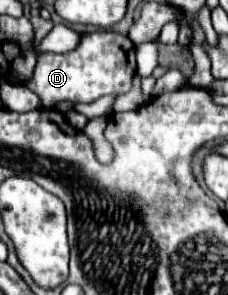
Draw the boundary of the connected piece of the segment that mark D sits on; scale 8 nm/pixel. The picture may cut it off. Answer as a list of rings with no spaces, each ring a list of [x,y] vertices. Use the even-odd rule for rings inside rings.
[[[95,30],[85,34],[79,48],[73,52],[39,54],[35,76],[31,82],[27,82],[27,88],[33,90],[47,108],[55,108],[55,104],[61,100],[89,104],[105,94],[125,94],[131,90],[131,80],[135,74],[133,56],[135,46],[127,36],[121,36],[115,30]]]

